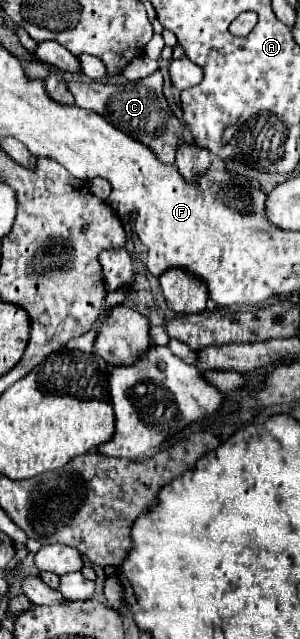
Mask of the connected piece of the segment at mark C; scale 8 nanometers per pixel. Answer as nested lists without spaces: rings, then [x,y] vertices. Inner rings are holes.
[[[159,71],[151,73],[145,79],[133,81],[133,83],[81,83],[71,81],[67,83],[69,91],[75,97],[75,103],[83,109],[95,111],[99,115],[105,115],[111,125],[121,129],[123,133],[131,135],[133,139],[141,141],[143,145],[149,145],[161,157],[165,163],[175,163],[175,145],[183,137],[183,129],[179,119],[171,113],[165,97],[163,97],[163,77]]]

